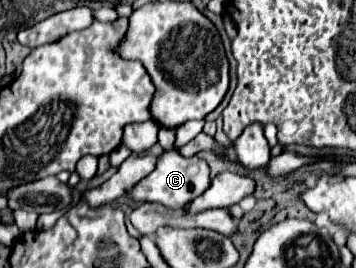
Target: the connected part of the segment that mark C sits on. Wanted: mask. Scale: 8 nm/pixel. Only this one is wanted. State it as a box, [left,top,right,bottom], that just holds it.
[125,149,211,209]

